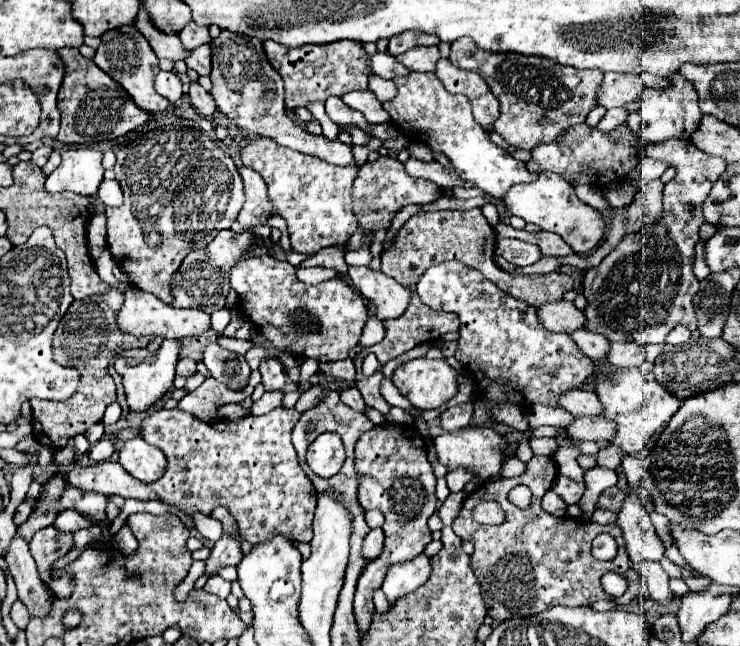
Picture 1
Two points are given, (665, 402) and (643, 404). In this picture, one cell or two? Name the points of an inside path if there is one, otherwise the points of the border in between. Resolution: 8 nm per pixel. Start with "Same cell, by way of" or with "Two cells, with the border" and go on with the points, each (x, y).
Same cell, by way of (655, 404)

